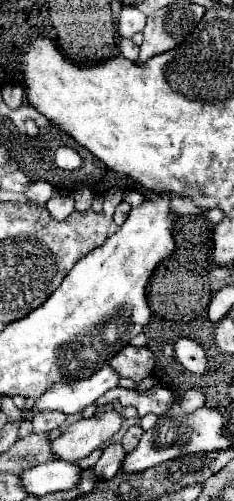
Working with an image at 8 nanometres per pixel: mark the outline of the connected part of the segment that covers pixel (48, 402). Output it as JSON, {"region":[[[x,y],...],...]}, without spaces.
{"region":[[[105,365],[83,381],[51,385],[51,389],[47,389],[47,393],[43,393],[35,401],[35,413],[43,411],[61,411],[65,415],[81,413],[87,405],[97,401],[105,391],[117,387],[117,383],[119,383],[119,373],[115,373],[109,365]]]}

